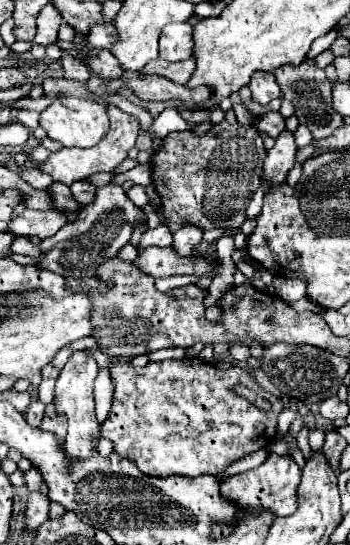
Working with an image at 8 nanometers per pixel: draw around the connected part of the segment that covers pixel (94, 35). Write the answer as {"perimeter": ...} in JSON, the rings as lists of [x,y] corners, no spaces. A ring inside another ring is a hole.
{"perimeter":[[[94,24],[94,28],[88,34],[88,42],[100,50],[110,50],[110,46],[114,44],[114,38],[118,38],[118,36],[106,34],[106,24]]]}

